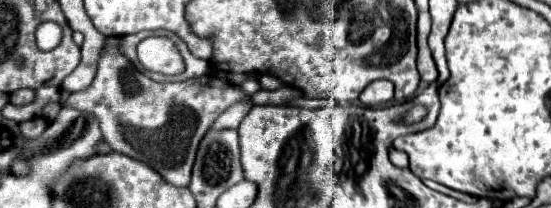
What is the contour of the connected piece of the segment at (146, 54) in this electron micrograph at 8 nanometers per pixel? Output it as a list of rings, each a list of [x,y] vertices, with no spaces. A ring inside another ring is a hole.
[[[146,38],[138,44],[138,60],[146,70],[160,72],[166,76],[180,74],[184,71],[184,60],[178,48],[168,38]]]

